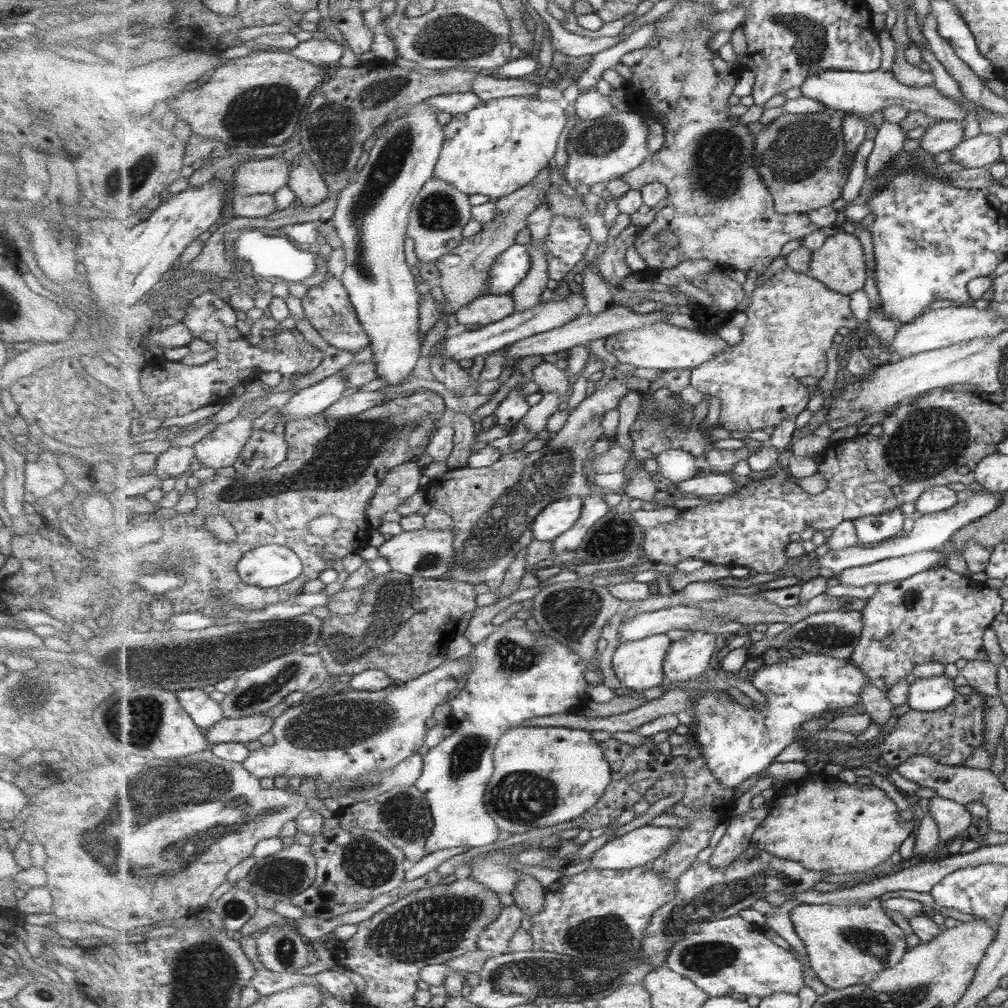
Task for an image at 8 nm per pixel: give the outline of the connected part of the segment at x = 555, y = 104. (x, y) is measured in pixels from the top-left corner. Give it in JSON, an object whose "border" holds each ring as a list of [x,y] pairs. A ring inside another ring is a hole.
{"border":[[[533,95],[483,101],[471,112],[455,115],[451,122],[443,126],[445,144],[434,177],[450,182],[465,194],[485,194],[492,200],[509,196],[536,180],[540,172],[549,167],[549,160],[557,155],[567,122],[567,107],[562,101],[541,102]]]}

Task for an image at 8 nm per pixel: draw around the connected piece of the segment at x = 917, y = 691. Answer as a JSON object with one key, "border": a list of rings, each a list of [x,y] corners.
{"border":[[[946,675],[935,678],[916,678],[909,686],[908,705],[915,711],[937,711],[945,709],[955,702],[957,685],[960,679],[951,679]]]}

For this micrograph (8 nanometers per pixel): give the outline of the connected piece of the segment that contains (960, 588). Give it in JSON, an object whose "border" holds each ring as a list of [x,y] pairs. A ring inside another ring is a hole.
{"border":[[[947,567],[939,571],[926,571],[907,580],[879,586],[877,593],[869,599],[863,613],[863,634],[859,646],[855,648],[850,659],[864,672],[870,683],[880,690],[889,692],[905,676],[909,676],[918,664],[926,662],[957,662],[961,658],[967,661],[989,660],[989,653],[984,650],[983,638],[991,622],[1001,614],[1001,600],[998,590],[989,588],[984,582],[975,582],[965,578]]]}

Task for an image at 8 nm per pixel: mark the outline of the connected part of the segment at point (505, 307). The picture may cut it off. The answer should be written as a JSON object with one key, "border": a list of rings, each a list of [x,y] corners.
{"border":[[[511,294],[480,296],[471,304],[461,307],[457,312],[459,328],[469,324],[485,326],[515,313],[515,301]]]}

